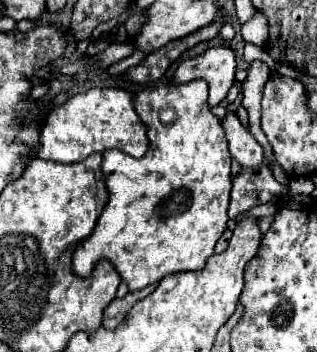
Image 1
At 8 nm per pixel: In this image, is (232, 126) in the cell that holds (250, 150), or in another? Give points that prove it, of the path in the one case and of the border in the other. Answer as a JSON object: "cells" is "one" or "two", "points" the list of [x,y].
{"cells":"one","points":[[246,137]]}

